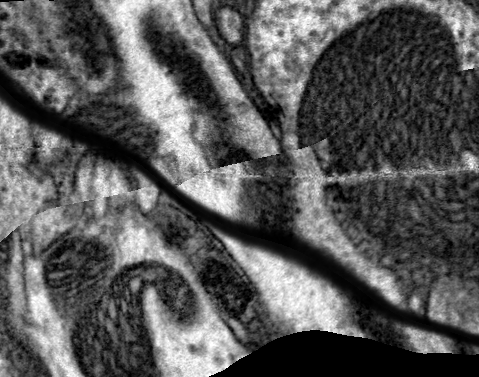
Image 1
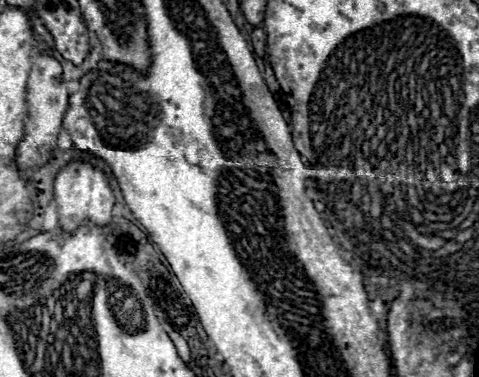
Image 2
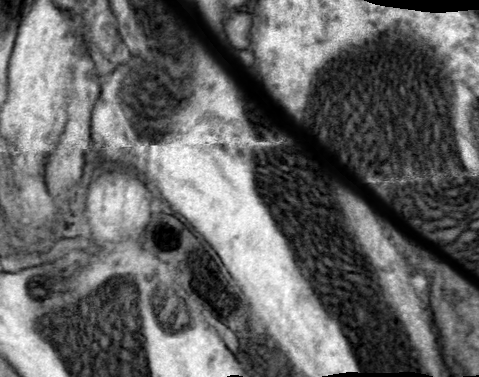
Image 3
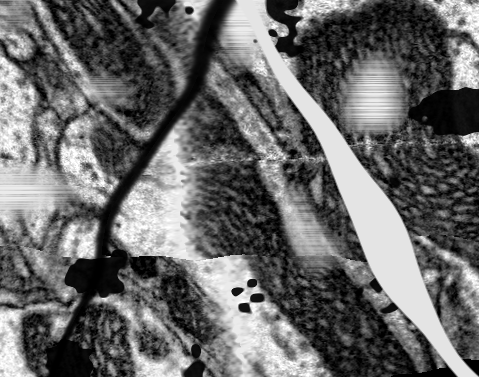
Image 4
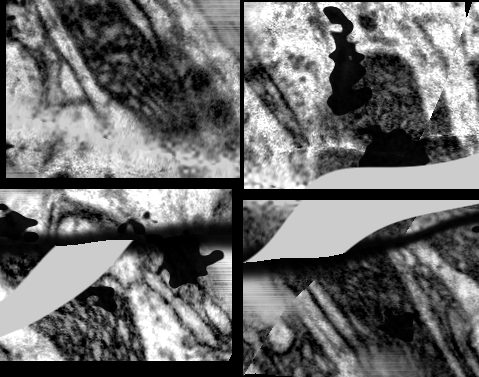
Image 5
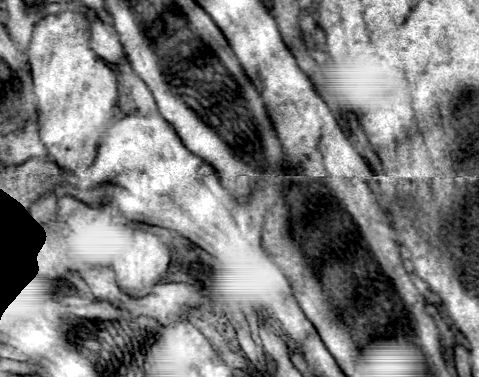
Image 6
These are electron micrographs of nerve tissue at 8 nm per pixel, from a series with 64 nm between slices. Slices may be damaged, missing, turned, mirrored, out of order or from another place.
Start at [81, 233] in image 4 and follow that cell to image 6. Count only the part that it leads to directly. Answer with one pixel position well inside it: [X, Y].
[139, 260]

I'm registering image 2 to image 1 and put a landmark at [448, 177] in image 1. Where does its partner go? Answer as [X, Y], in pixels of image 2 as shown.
[422, 187]

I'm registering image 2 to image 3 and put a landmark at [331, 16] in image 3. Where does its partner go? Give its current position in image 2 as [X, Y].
[347, 5]

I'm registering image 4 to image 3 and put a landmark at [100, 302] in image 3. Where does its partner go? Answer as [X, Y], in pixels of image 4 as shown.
[80, 331]

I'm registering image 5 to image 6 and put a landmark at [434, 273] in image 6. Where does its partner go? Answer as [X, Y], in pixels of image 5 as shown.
[423, 246]

